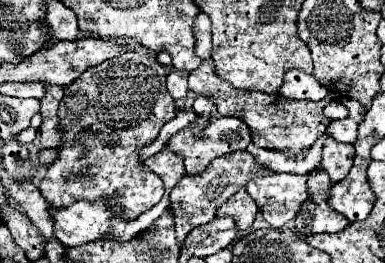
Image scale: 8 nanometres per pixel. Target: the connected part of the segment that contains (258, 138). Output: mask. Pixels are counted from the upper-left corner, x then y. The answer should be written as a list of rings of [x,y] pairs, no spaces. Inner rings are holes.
[[[205,59],[195,71],[189,73],[189,89],[195,91],[197,95],[211,97],[221,115],[233,115],[245,121],[251,129],[251,137],[255,145],[287,153],[289,157],[295,157],[305,149],[309,149],[315,143],[315,139],[325,133],[331,119],[323,115],[323,107],[333,99],[337,99],[329,93],[323,101],[293,101],[287,97],[267,95],[261,91],[239,91],[231,83],[219,79],[213,73],[211,59]]]

